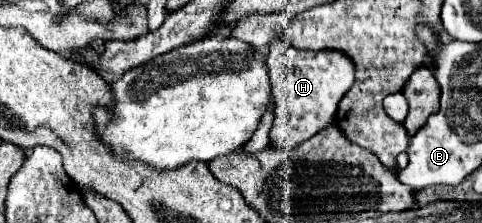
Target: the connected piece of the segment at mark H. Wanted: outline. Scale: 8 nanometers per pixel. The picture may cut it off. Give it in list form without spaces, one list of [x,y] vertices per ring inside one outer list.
[[[275,39],[269,47],[267,67],[275,91],[275,121],[269,131],[269,147],[293,151],[335,121],[337,105],[353,85],[355,67],[339,51],[297,51]]]

